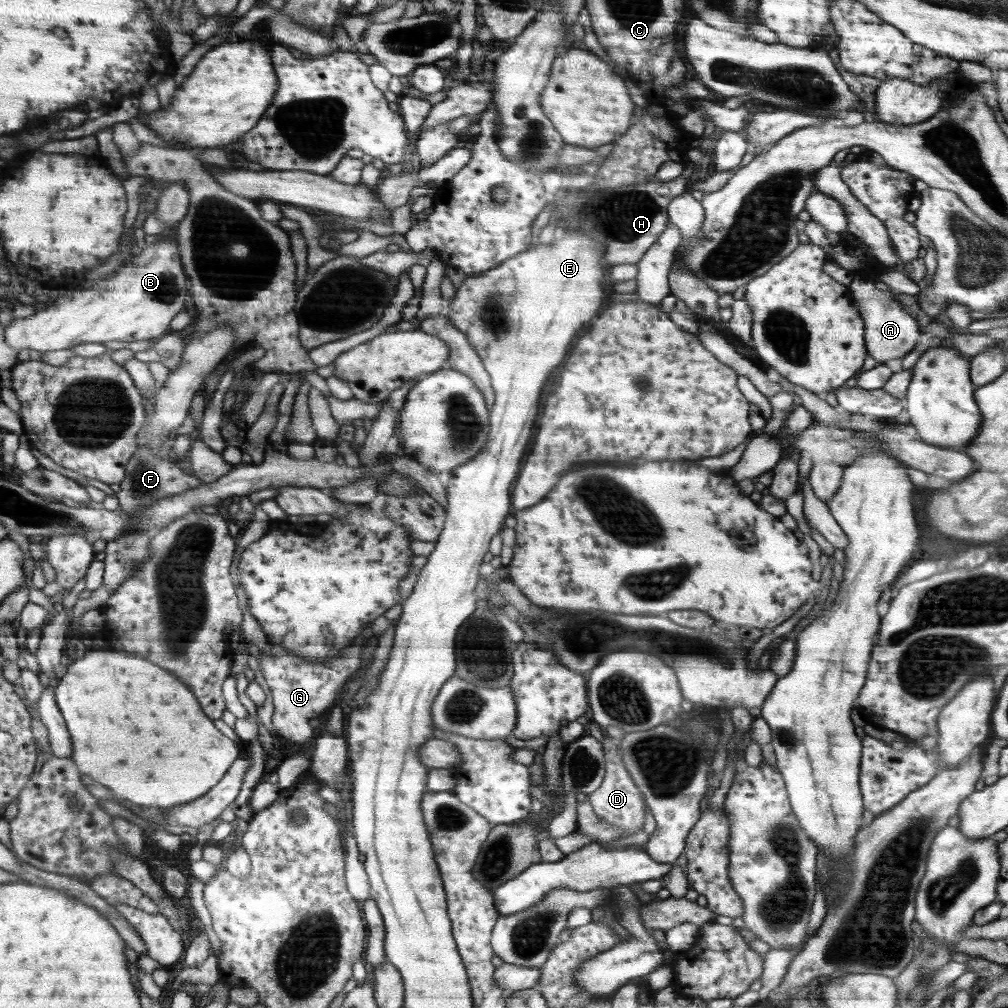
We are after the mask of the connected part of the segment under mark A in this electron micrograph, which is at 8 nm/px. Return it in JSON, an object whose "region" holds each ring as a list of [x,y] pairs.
{"region":[[[854,276],[849,289],[856,298],[856,304],[864,316],[864,324],[867,325],[867,347],[872,363],[886,363],[893,358],[903,358],[907,353],[916,348],[920,336],[920,326],[916,315],[912,314],[898,299],[888,290],[877,290],[874,280],[861,280]]]}

